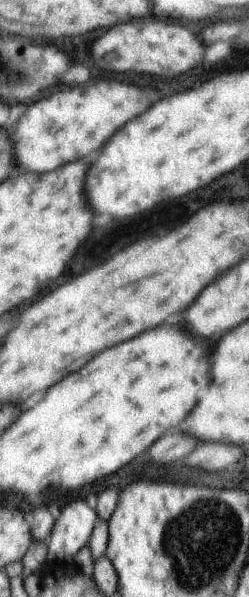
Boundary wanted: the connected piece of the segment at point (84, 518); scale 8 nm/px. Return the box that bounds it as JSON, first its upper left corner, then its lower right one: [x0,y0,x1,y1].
[46,500,97,563]

